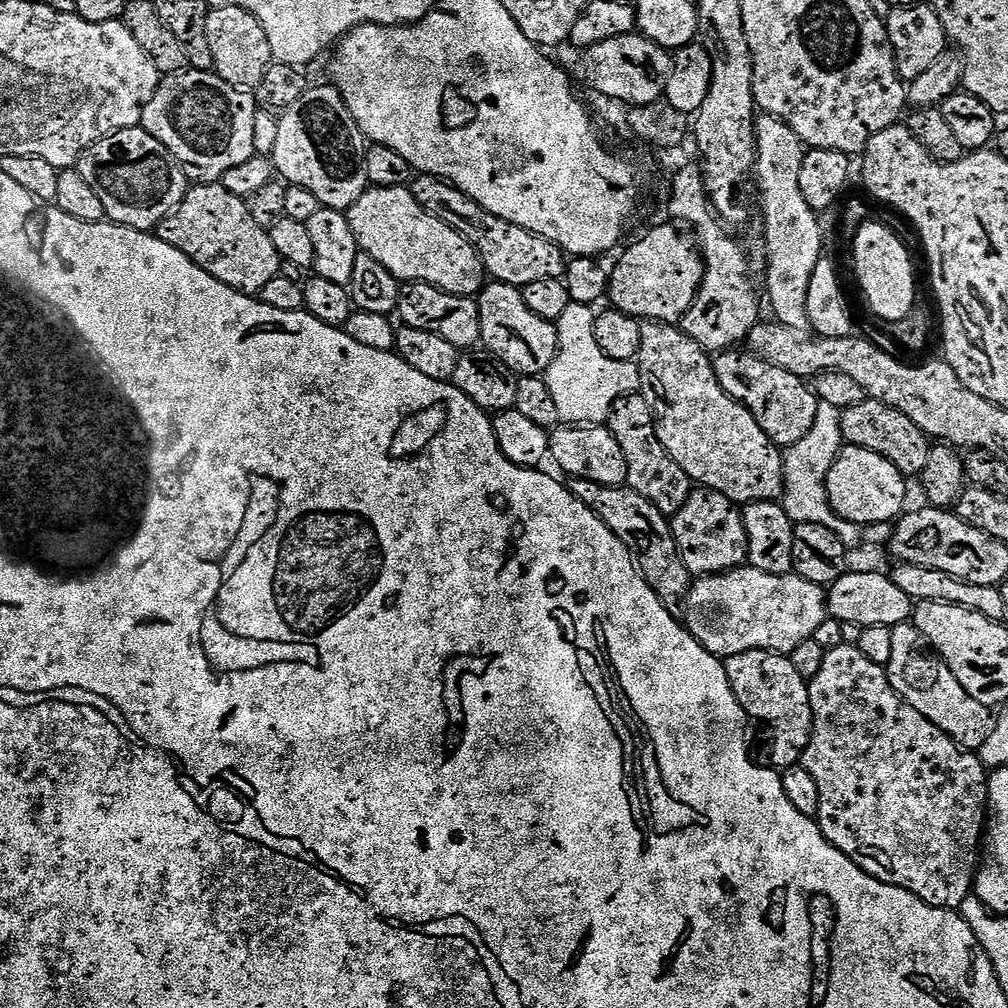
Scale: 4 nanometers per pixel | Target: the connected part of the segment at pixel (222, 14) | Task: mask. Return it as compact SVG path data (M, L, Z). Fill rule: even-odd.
M238 6L211 9L206 18L206 38L210 38L210 54L214 54L214 71L230 86L241 90L255 89L262 82L266 70L273 64L272 47L262 22L254 14Z

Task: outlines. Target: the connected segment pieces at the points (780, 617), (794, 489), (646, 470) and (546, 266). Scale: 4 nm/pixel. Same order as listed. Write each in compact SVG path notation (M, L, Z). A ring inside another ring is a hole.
M741 566L739 568L731 568L729 572L714 572L710 576L702 576L693 579L692 587L688 589L688 599L686 601L688 607L688 620L686 619L686 627L691 632L692 637L695 638L711 656L719 656L727 658L734 654L742 654L746 650L764 649L766 652L778 652L781 654L790 654L802 642L813 639L818 630L818 626L822 626L822 622L829 619L828 614L828 598L825 589L821 585L810 582L806 578L789 574L786 576L779 576L778 574L766 574L762 570L753 568L751 566Z
M820 405L818 414L814 418L814 426L810 426L810 434L802 438L797 444L791 445L783 453L784 457L784 494L782 503L788 511L788 517L796 524L817 524L826 526L842 538L842 542L850 550L861 547L861 525L849 524L836 515L830 506L830 498L826 490L826 478L830 474L830 466L834 466L836 456L842 447L840 434L841 409L834 406Z
M643 394L624 396L618 402L614 402L606 427L612 431L614 438L618 438L622 454L626 454L627 487L642 494L646 502L658 506L663 516L676 516L678 510L684 508L686 498L690 498L694 482L688 477L686 470L682 470L682 466L678 466L678 462L670 458L666 446L662 446L656 429L656 415L652 413L650 402L646 402Z
M420 174L413 179L410 190L423 208L458 230L476 247L476 253L484 264L484 271L493 281L512 284L523 290L530 282L542 282L542 278L559 280L563 277L566 253L557 244L490 214L448 181L441 180L439 176Z

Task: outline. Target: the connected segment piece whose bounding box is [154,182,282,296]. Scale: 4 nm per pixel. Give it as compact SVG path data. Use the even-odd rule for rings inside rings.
M220 182L197 183L189 187L184 200L157 226L154 234L162 242L182 250L182 254L186 254L197 266L206 270L206 274L218 278L218 282L239 292L244 292L248 296L256 296L262 290L262 286L270 282L270 278L281 275L282 272L282 261L278 250L274 250L274 242L270 242L268 229L263 228L252 217L249 201L243 196L230 194L230 190L226 190L223 183Z

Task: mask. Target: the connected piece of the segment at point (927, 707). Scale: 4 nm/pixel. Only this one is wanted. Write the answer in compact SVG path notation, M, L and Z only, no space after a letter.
M911 622L897 624L890 638L890 662L886 669L890 686L907 704L914 706L918 714L930 718L946 734L950 734L963 748L978 750L996 731L996 716L993 709L970 698L962 690L962 682L954 678L950 666L924 639L923 634Z

